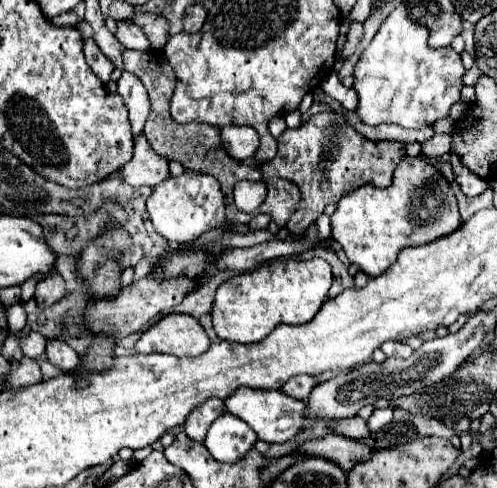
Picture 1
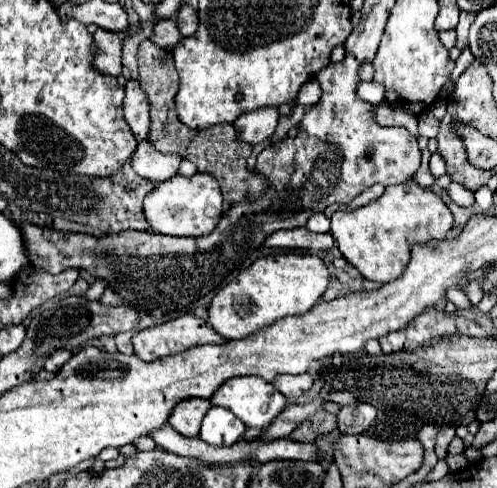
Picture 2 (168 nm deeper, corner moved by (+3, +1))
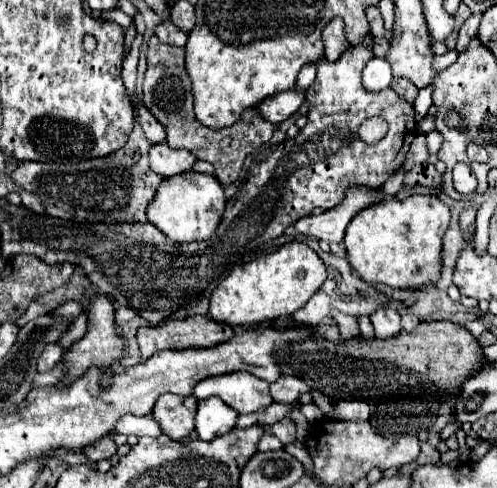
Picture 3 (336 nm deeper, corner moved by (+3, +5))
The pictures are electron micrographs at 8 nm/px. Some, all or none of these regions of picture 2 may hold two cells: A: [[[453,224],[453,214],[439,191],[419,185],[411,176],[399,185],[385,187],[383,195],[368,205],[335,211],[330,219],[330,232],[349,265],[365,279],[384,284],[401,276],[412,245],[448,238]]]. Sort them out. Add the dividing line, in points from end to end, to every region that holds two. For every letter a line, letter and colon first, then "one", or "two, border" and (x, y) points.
A: one

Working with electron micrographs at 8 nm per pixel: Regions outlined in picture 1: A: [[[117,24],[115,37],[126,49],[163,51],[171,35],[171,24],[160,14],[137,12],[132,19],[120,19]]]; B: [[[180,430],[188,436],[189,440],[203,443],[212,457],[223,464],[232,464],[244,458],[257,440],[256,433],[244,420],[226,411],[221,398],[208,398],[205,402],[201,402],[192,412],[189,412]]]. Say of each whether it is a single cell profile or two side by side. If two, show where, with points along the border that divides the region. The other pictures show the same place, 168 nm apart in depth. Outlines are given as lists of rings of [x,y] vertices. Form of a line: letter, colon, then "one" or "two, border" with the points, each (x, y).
A: two, border (130, 21), (143, 32), (151, 48)
B: two, border (226, 411), (208, 427), (203, 442)

